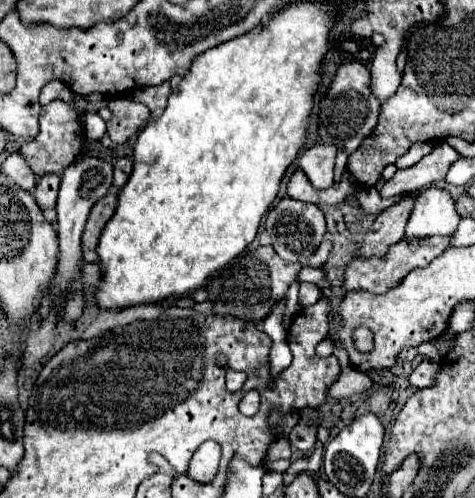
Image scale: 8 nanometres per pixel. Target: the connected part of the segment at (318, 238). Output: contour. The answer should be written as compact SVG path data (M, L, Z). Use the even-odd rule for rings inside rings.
M282 198L270 212L266 218L266 232L272 238L272 248L274 252L282 258L282 260L294 260L294 262L302 262L308 260L316 248L320 246L324 234L326 234L326 220L322 210L316 204L310 202L298 202L292 198Z

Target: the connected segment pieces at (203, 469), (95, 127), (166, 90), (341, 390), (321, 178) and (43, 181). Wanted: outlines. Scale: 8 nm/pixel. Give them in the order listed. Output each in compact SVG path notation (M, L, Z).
M213 440L205 441L192 456L188 468L189 476L198 482L211 482L218 472L220 459L219 444Z
M86 112L84 118L82 118L82 122L84 122L86 136L104 136L106 122L96 112Z
M162 82L158 88L138 88L134 92L134 100L144 102L152 112L154 110L164 110L170 92L172 92L170 82Z
M352 368L346 374L340 374L340 378L330 386L330 396L332 398L350 398L352 394L360 394L360 392L368 392L374 386L374 380L362 372Z
M314 144L298 158L298 166L306 172L316 188L330 188L334 184L336 148L330 144Z
M46 174L46 176L38 178L32 196L38 202L38 206L40 206L42 212L50 210L50 208L56 208L58 188L60 188L60 176L58 174Z

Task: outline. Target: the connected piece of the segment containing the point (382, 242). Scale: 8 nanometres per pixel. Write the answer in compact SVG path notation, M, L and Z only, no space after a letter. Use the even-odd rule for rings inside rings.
M404 192L400 202L382 210L370 228L372 232L368 232L364 236L364 242L360 244L360 256L384 254L388 246L402 240L414 202L416 202L416 192Z

